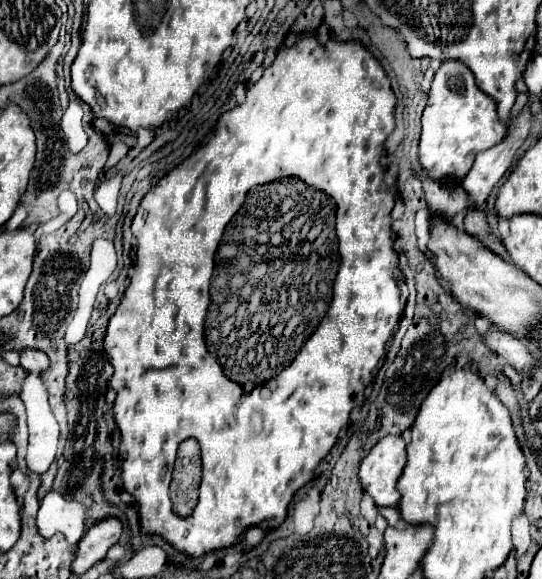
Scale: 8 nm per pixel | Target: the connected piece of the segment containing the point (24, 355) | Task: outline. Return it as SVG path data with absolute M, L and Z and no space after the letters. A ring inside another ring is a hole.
M20 349L18 353L20 353L20 367L24 367L26 371L42 373L44 369L48 369L48 357L42 351Z

